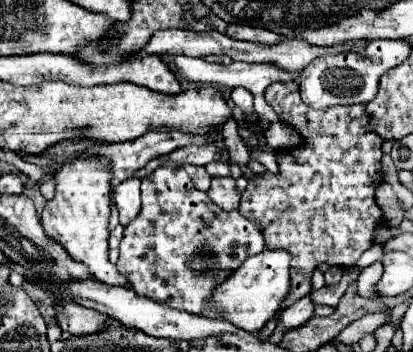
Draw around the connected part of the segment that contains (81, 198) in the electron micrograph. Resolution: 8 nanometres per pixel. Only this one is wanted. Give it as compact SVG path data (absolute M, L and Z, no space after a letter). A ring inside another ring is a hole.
M73 157L65 159L59 169L55 171L55 195L47 201L41 219L45 233L61 243L69 255L77 261L83 261L97 281L107 285L125 285L127 279L119 275L117 267L107 259L107 221L109 221L109 193L111 193L111 161L107 157Z

